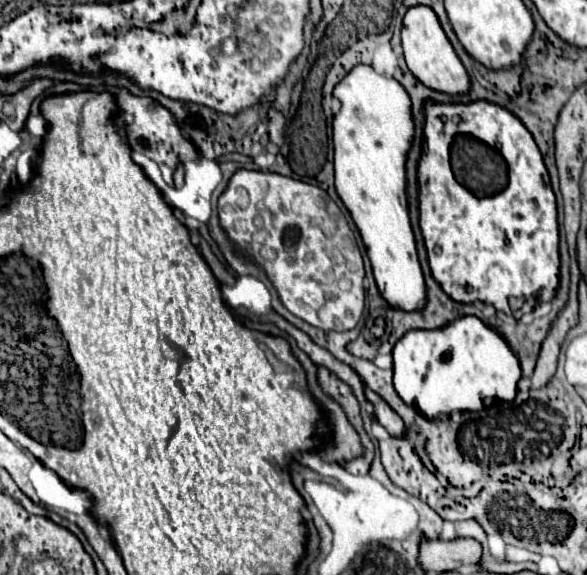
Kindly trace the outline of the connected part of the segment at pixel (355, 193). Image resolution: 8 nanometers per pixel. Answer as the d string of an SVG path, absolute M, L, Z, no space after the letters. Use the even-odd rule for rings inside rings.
M367 64L353 66L347 76L333 88L333 96L341 102L341 110L333 116L333 150L335 150L335 190L347 210L353 216L355 226L367 248L367 256L373 266L375 282L381 296L401 310L421 310L425 306L425 280L417 258L415 238L409 224L407 212L407 180L405 162L413 140L413 118L411 118L411 98L407 90L393 78L377 74Z

